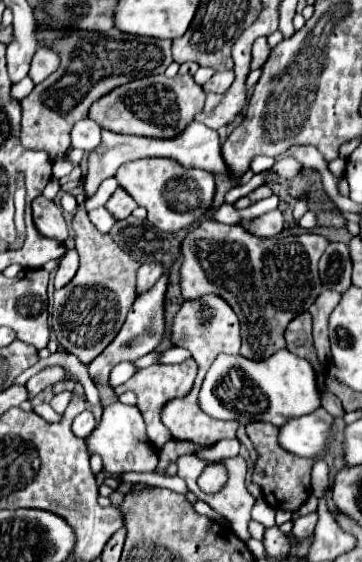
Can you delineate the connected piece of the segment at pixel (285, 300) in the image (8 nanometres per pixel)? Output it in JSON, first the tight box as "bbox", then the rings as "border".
{"bbox":[180,219,328,359],"border":[[[202,219],[182,239],[182,267],[180,267],[180,289],[184,299],[198,299],[206,293],[220,293],[230,303],[242,321],[242,349],[240,353],[250,359],[270,357],[278,349],[286,347],[284,327],[304,309],[308,309],[320,293],[322,281],[318,277],[318,259],[328,247],[328,239],[316,233],[302,233],[298,237],[272,237],[258,239],[250,237],[240,225],[218,225],[210,219]]]}

